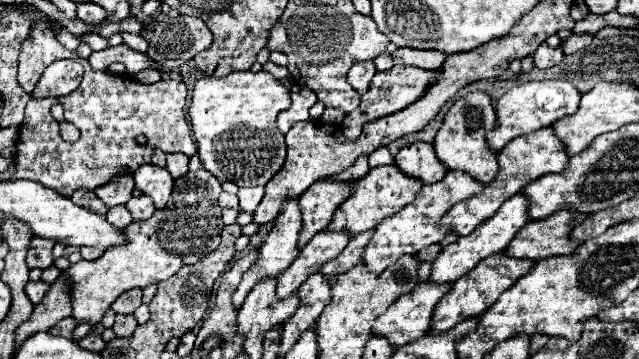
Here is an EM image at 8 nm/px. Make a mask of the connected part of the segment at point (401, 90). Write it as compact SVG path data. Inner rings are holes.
M394 65L389 70L376 72L373 77L373 82L369 86L369 90L361 98L359 110L355 110L355 112L351 112L351 114L345 116L345 120L341 124L343 136L347 136L349 140L355 140L361 134L363 124L367 124L371 120L377 120L377 118L383 118L383 116L389 116L389 114L395 114L395 112L405 110L407 106L415 104L419 98L423 98L427 94L427 90L431 86L437 84L439 74L441 74L439 70L424 70L415 66L406 65Z

